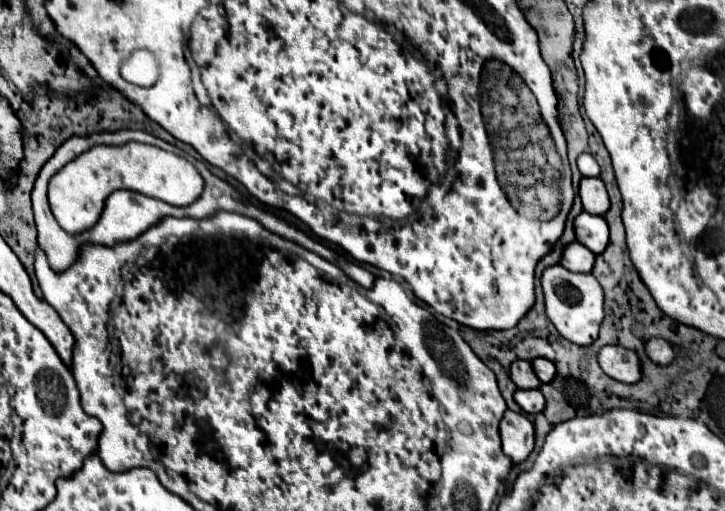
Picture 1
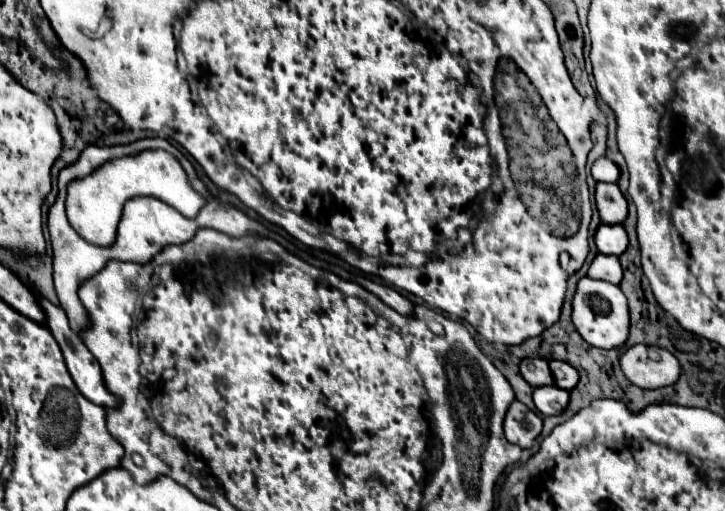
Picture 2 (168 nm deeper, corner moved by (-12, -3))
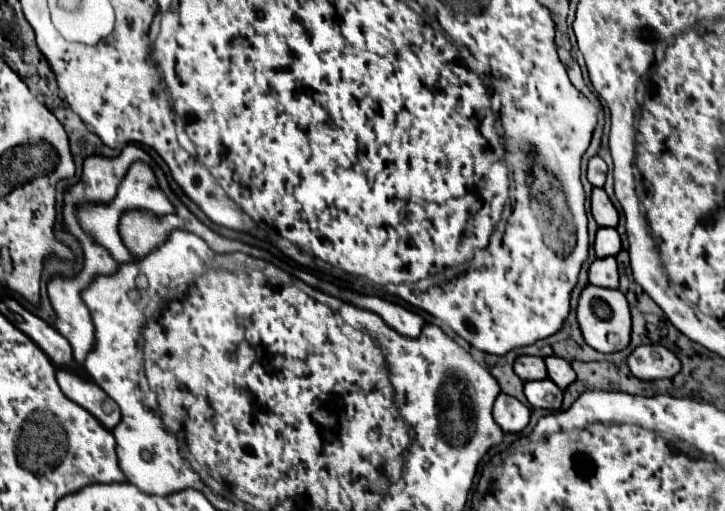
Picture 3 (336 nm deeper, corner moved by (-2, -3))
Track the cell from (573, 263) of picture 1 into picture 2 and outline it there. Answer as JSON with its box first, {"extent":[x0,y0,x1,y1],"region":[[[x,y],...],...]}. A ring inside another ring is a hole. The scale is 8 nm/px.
{"extent":[588,254,622,284],"region":[[[596,254],[596,258],[592,260],[592,264],[588,268],[588,278],[618,284],[622,280],[622,268],[620,268],[618,258],[608,256],[608,254]]]}

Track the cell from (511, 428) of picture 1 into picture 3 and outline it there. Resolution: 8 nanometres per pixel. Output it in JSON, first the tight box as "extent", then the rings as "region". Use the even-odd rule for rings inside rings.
{"extent":[494,394,530,432],"region":[[[498,394],[494,402],[494,422],[504,432],[520,432],[530,420],[530,410],[520,400],[506,394]]]}

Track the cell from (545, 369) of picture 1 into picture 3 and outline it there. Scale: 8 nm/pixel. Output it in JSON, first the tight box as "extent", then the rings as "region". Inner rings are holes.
{"extent":[544,356,576,390],"region":[[[548,356],[548,358],[544,358],[544,362],[546,362],[546,368],[548,368],[548,378],[554,380],[556,386],[560,386],[562,390],[576,380],[576,372],[572,370],[570,362],[566,362],[564,358]]]}

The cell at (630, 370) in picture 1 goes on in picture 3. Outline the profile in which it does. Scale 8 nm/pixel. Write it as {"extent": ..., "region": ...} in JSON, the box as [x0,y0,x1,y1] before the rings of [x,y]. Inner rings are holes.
{"extent":[628,344,680,380],"region":[[[660,344],[638,346],[628,358],[630,372],[640,380],[672,378],[680,372],[680,360],[674,352]]]}

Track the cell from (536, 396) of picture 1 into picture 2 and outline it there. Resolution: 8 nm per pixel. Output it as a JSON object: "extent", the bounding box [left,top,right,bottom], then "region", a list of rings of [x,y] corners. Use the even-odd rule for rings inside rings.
{"extent":[534,386,568,416],"region":[[[544,386],[534,390],[534,404],[540,414],[554,416],[562,414],[568,406],[568,390],[562,390],[558,386]]]}

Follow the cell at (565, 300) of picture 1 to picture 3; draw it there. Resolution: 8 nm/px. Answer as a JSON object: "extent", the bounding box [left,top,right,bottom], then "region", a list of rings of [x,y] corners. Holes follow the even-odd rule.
{"extent":[578,286,632,354],"region":[[[586,286],[578,308],[578,324],[582,330],[582,336],[588,346],[602,354],[612,354],[620,352],[630,344],[630,332],[632,332],[632,322],[630,322],[630,306],[626,296],[620,290],[610,290],[610,288],[600,288],[600,286]]]}

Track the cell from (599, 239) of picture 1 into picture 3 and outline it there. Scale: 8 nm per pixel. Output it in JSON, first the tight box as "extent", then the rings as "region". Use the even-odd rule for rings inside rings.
{"extent":[594,228,620,258],"region":[[[600,228],[596,234],[596,242],[594,242],[594,250],[598,258],[606,258],[606,256],[616,256],[620,252],[620,236],[614,228]]]}

